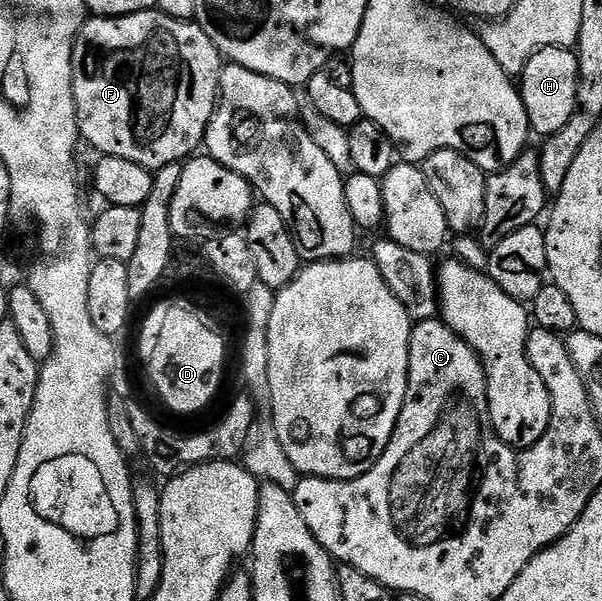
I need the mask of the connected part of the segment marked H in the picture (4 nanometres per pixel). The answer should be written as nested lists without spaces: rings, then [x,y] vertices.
[[[570,48],[540,49],[521,71],[519,87],[523,106],[527,110],[530,129],[541,138],[547,138],[567,122],[571,122],[571,114],[575,114],[575,94],[579,90],[579,62],[577,53]]]

